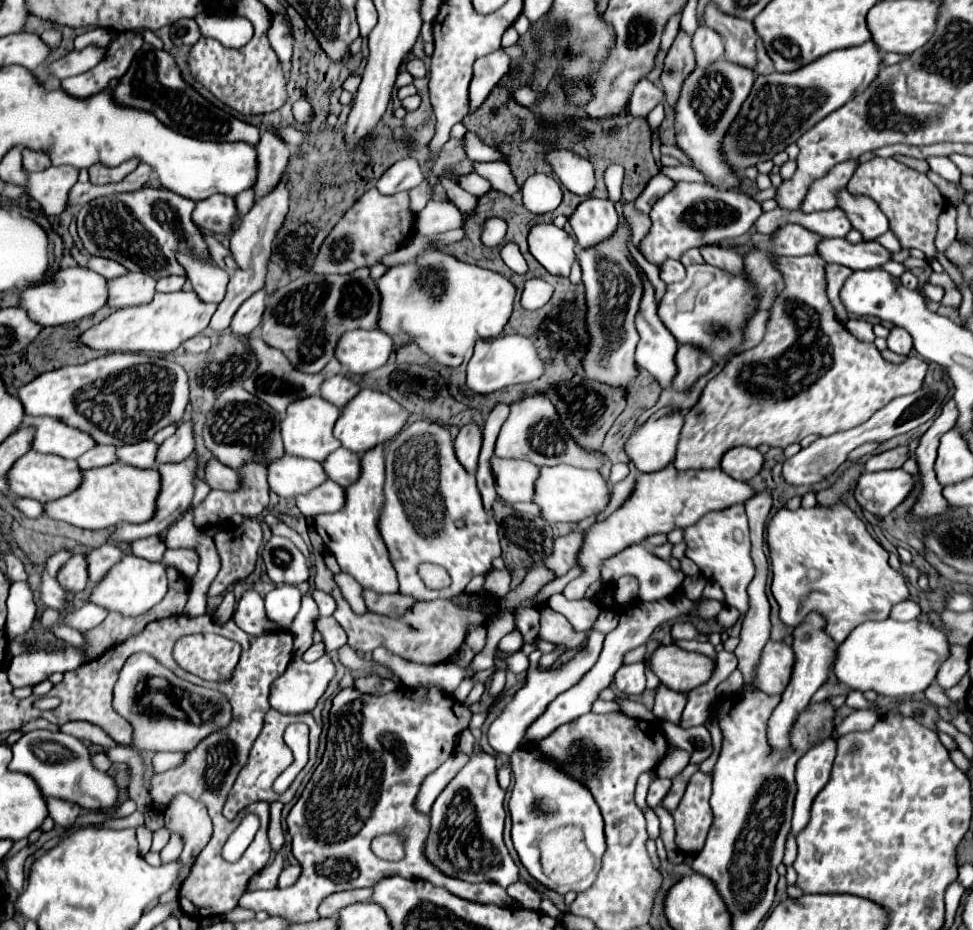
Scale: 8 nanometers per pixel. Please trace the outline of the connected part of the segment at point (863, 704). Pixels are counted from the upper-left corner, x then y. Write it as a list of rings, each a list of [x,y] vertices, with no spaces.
[[[850,690],[846,697],[846,705],[853,709],[871,709],[877,707],[875,702],[869,702],[863,693],[857,690]]]

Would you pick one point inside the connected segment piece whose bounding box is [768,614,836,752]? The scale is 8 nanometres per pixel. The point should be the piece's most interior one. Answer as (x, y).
(814, 650)

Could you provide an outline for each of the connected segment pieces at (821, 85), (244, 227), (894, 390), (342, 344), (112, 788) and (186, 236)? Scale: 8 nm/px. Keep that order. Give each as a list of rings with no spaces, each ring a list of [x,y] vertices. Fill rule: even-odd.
[[[864,42],[862,46],[836,50],[824,58],[796,70],[796,74],[768,74],[758,76],[754,88],[740,110],[740,118],[732,124],[728,138],[724,140],[724,154],[736,168],[756,166],[758,162],[772,160],[776,152],[786,150],[806,130],[816,126],[820,118],[826,118],[834,110],[850,102],[858,92],[868,88],[882,70],[884,52],[876,42]]]
[[[284,172],[282,178],[280,178],[280,182],[266,196],[262,196],[260,200],[254,202],[254,206],[250,208],[250,212],[242,218],[242,224],[236,230],[236,234],[232,234],[232,238],[230,238],[230,252],[232,252],[232,258],[234,258],[234,262],[236,262],[238,268],[230,276],[230,284],[228,284],[226,296],[220,302],[216,314],[212,316],[212,322],[210,322],[212,330],[216,330],[216,332],[226,330],[230,326],[230,322],[232,322],[232,316],[242,306],[242,302],[264,286],[266,264],[268,264],[268,258],[270,258],[270,246],[272,246],[272,240],[274,240],[278,228],[282,226],[284,216],[288,214],[288,204],[290,204],[288,198],[290,198],[288,174]]]
[[[818,254],[786,258],[780,256],[780,272],[784,274],[786,288],[776,298],[776,306],[770,310],[764,340],[746,352],[736,354],[702,390],[698,402],[684,416],[682,438],[674,460],[676,470],[712,470],[720,468],[722,456],[736,446],[758,448],[760,444],[786,448],[792,442],[800,442],[808,434],[830,436],[860,426],[870,420],[892,398],[912,394],[920,390],[928,364],[922,358],[908,358],[902,364],[892,364],[882,358],[874,344],[856,340],[842,322],[836,320],[834,308],[826,294],[826,262]]]
[[[352,330],[336,346],[336,358],[346,372],[366,374],[386,366],[394,352],[394,340],[382,330]]]
[[[34,730],[26,732],[14,746],[14,758],[10,762],[10,770],[30,774],[40,786],[44,798],[66,798],[88,812],[112,810],[118,804],[118,786],[108,772],[98,770],[92,764],[92,752],[78,738],[64,732],[50,730]]]
[[[144,186],[136,192],[94,198],[82,206],[78,212],[78,234],[88,254],[112,258],[130,272],[148,272],[154,278],[164,278],[170,274],[184,276],[184,268],[180,268],[174,258],[176,250],[208,254],[200,228],[190,218],[192,210],[192,200],[180,198],[164,188]],[[182,242],[188,246],[180,246]]]

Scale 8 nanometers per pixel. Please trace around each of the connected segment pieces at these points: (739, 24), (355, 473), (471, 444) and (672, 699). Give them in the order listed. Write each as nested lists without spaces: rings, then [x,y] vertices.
[[[710,2],[706,10],[706,22],[712,30],[716,30],[724,42],[726,42],[726,52],[724,60],[750,68],[754,70],[758,64],[756,58],[756,28],[752,22],[744,22],[742,18],[732,18],[728,14],[720,14],[716,6]]]
[[[340,448],[336,450],[336,454],[332,454],[332,458],[328,458],[328,462],[324,462],[324,470],[328,470],[328,478],[332,478],[334,482],[350,486],[362,474],[362,456],[352,450]]]
[[[474,422],[460,428],[454,448],[456,448],[456,456],[458,456],[460,464],[466,468],[468,474],[476,474],[476,470],[478,470],[480,446],[482,446],[482,432]]]
[[[660,684],[656,688],[656,698],[654,698],[654,708],[652,708],[656,718],[672,720],[674,724],[678,724],[684,706],[686,706],[686,696],[684,694],[674,692],[674,690],[666,688],[664,684]]]

